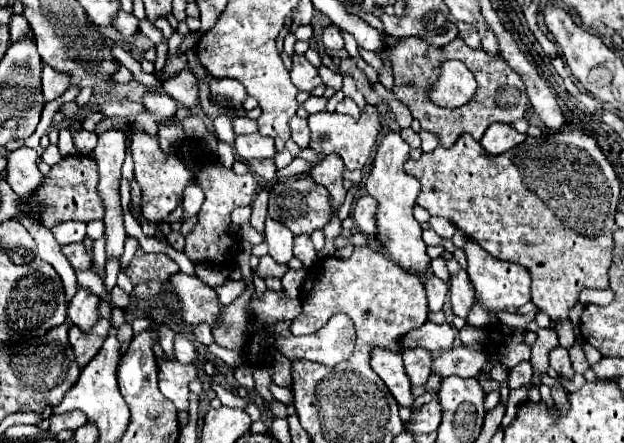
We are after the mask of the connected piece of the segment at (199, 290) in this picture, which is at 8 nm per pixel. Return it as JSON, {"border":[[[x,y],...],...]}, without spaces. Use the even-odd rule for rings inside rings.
{"border":[[[178,272],[170,278],[170,286],[172,286],[172,292],[176,292],[180,296],[182,318],[188,324],[198,326],[198,324],[206,322],[206,324],[210,324],[210,328],[214,328],[218,324],[220,312],[224,310],[224,306],[220,304],[214,288],[204,284],[200,278],[186,276],[182,272]]]}

